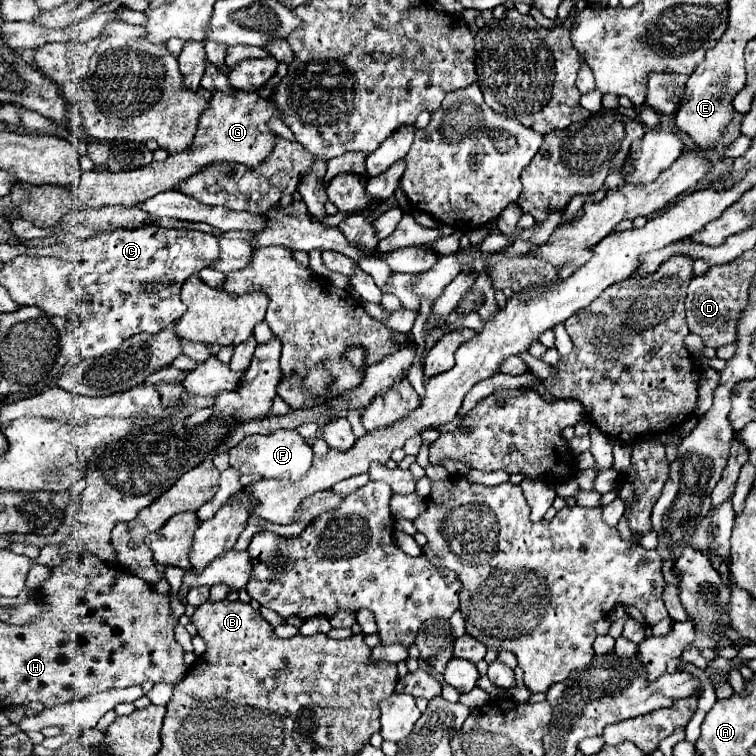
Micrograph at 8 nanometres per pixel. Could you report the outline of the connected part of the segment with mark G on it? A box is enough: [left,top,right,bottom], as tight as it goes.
[16,90,282,228]

